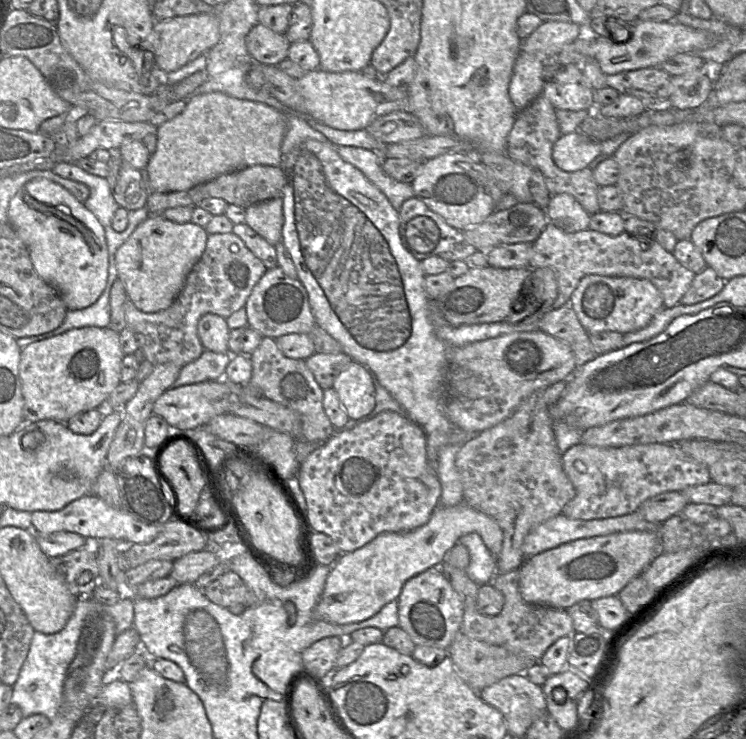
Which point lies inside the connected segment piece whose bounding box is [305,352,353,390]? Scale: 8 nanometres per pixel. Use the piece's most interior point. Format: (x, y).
(325, 367)

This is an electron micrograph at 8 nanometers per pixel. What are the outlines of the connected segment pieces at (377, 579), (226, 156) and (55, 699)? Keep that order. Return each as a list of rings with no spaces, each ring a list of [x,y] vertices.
[[[465,502],[454,506],[438,505],[428,521],[408,532],[384,532],[365,546],[342,553],[333,564],[325,587],[315,607],[315,619],[335,624],[349,624],[367,620],[384,605],[397,600],[404,584],[413,576],[432,567],[440,567],[445,554],[459,538],[477,533],[491,554],[498,558],[502,550],[503,533],[490,516]]]
[[[222,92],[193,94],[188,99],[183,99],[183,100],[187,100],[186,101],[187,104],[184,111],[181,112],[176,117],[174,117],[173,119],[168,120],[157,126],[156,151],[153,154],[151,154],[149,163],[146,167],[149,180],[151,182],[151,191],[156,191],[161,193],[184,191],[196,185],[208,182],[222,174],[240,170],[245,167],[249,167],[253,165],[280,166],[282,161],[281,146],[287,129],[286,114],[282,110],[271,107],[265,103],[234,98]]]
[[[90,596],[77,597],[74,611],[61,631],[54,634],[34,631],[28,655],[16,683],[12,686],[11,703],[21,709],[23,717],[43,714],[51,720],[58,712],[67,670],[75,657],[84,621],[95,603]]]

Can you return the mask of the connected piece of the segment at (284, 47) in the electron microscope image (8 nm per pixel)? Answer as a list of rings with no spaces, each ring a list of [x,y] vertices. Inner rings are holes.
[[[261,23],[246,37],[249,54],[257,63],[265,65],[278,65],[287,59],[290,45],[286,34],[274,32]]]

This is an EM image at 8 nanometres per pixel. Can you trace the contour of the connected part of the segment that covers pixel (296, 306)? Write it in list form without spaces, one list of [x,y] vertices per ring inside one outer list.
[[[278,266],[267,269],[253,287],[245,304],[248,325],[263,337],[299,333],[309,334],[315,325],[307,291],[298,278],[291,278]]]

